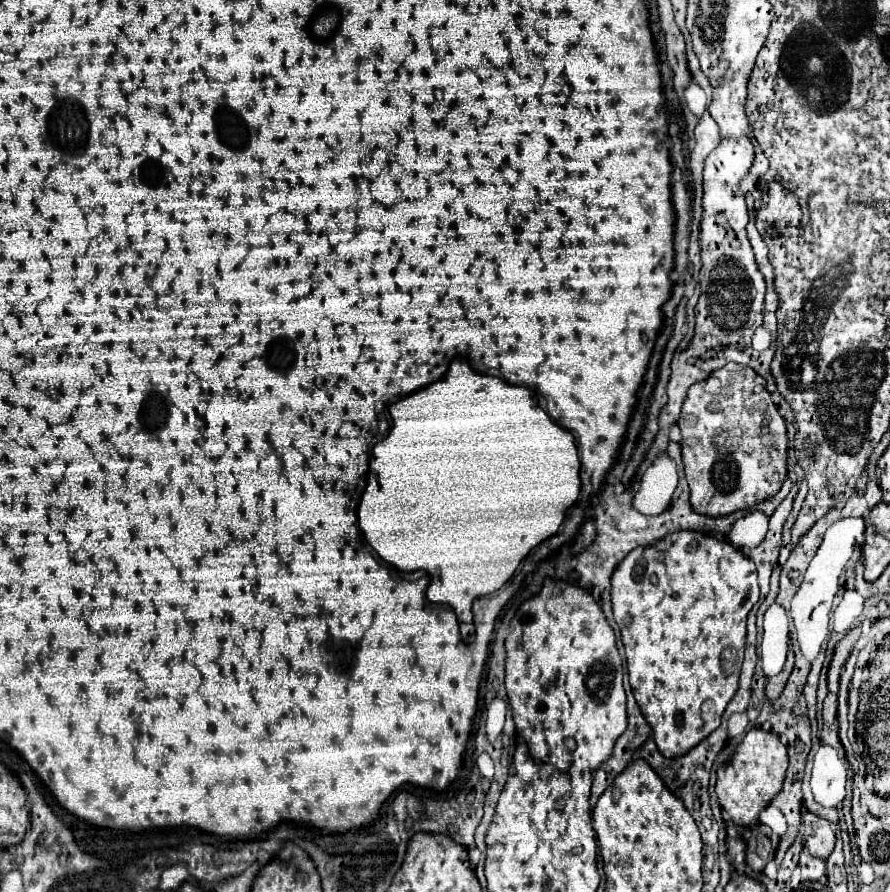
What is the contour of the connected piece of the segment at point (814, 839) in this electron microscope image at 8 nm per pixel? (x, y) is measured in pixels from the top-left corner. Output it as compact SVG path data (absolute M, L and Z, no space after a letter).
M803 811L803 839L805 839L805 849L819 859L827 859L835 847L835 825L829 821Z

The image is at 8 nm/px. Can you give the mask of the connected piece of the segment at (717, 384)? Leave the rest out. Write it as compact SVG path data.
M729 363L713 373L709 379L695 383L681 409L681 453L685 463L685 475L691 489L691 507L695 513L723 517L735 511L749 509L779 493L787 477L787 427L779 415L771 393L765 389L765 379L759 377L751 367Z

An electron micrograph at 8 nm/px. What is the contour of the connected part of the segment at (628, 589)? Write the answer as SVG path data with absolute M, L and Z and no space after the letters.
M677 531L677 533L671 533L653 545L633 549L619 563L617 571L613 573L613 577L611 577L611 609L613 609L615 623L621 629L621 641L625 647L625 657L627 657L631 691L635 695L635 701L637 701L643 717L651 725L653 739L657 743L659 753L663 753L663 757L673 759L673 757L685 755L689 749L699 745L705 737L709 737L709 733L713 733L719 727L721 715L723 715L727 703L735 697L735 693L739 689L739 673L741 673L745 633L747 633L745 621L747 621L751 607L757 603L757 599L759 599L759 583L757 583L757 569L755 569L753 561L749 557L745 557L741 551L733 549L733 545L729 545L727 541L721 541L721 539L715 539L715 537L697 533L697 531Z

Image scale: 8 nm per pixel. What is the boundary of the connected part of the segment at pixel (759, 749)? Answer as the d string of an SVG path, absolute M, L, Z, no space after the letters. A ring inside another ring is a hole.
M755 727L747 731L745 739L737 745L733 757L717 771L717 799L721 809L729 815L735 825L749 827L759 821L759 813L771 803L781 791L787 771L787 747L781 745L779 737L771 731Z

